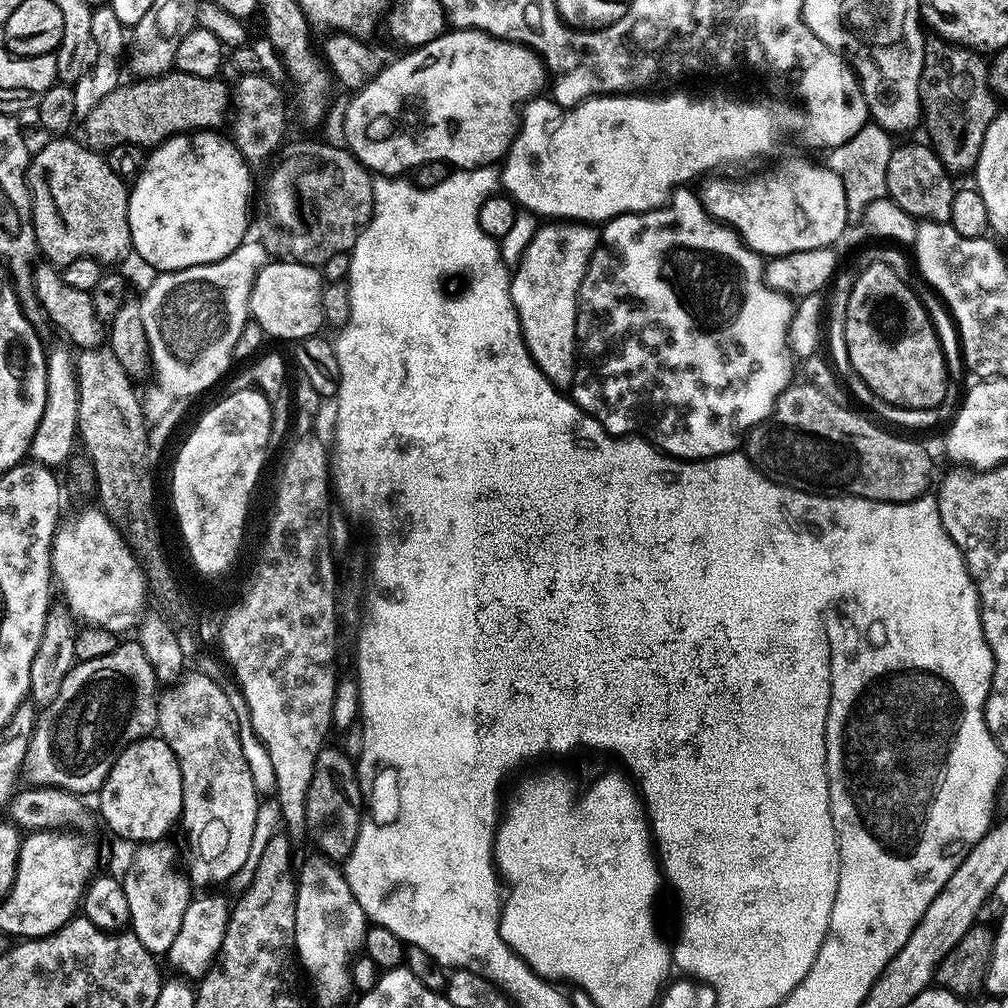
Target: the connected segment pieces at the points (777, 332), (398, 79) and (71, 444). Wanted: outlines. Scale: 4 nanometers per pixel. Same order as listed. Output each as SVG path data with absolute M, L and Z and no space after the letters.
M688 186L677 188L676 191L673 192L672 197L668 199L667 204L664 204L661 208L655 208L649 212L627 212L621 216L614 217L613 220L607 221L600 232L600 243L592 254L592 258L588 263L588 270L584 274L583 282L581 282L580 296L577 305L576 331L579 333L578 340L580 344L586 346L586 350L592 350L592 352L587 352L583 359L589 364L598 366L598 364L600 364L600 350L604 350L604 360L602 360L602 366L598 366L598 376L592 374L592 380L590 380L590 382L592 382L592 388L586 390L586 386L582 386L579 383L575 385L574 399L576 403L580 405L580 409L588 413L588 411L592 409L592 402L604 402L604 417L600 420L600 424L610 433L610 435L631 437L633 434L639 434L643 439L647 440L648 443L655 444L661 452L681 460L711 458L720 456L724 452L737 451L737 449L745 443L748 433L751 432L752 429L758 427L759 424L761 424L763 420L776 409L778 398L788 389L789 384L793 383L794 380L794 376L792 376L792 362L794 362L794 355L789 347L789 332L791 330L794 304L789 297L783 296L781 292L774 290L765 282L764 265L765 261L762 259L760 253L753 252L751 248L747 248L747 246L744 245L744 241L741 240L740 235L733 232L727 224L722 224L719 220L715 220L714 217L712 217L712 215L702 206L699 195Z
M461 28L445 31L444 35L434 38L434 42L424 44L420 48L405 51L405 56L397 58L393 64L384 64L374 79L367 81L364 87L355 93L352 101L347 101L344 114L344 140L357 162L363 164L369 172L380 176L399 177L411 173L422 162L438 162L445 160L453 169L486 168L503 161L508 154L508 147L514 142L520 130L520 122L525 105L533 98L541 95L540 87L546 84L546 69L543 60L524 44L515 40L499 40L489 32L477 32L475 28Z
M64 348L47 353L48 369L46 370L46 406L42 410L42 418L38 422L38 430L34 430L34 438L28 451L35 463L53 470L59 464L67 465L78 448L78 382L76 381L76 365L73 353Z

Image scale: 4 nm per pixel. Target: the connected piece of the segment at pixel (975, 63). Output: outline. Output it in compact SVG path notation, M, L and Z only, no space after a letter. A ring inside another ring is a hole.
M932 34L925 39L922 54L922 78L920 79L920 106L922 109L922 128L928 131L927 143L938 154L944 169L953 174L971 173L978 162L978 150L982 150L982 138L998 111L997 97L993 96L988 85L988 62L981 53L951 44L941 36Z

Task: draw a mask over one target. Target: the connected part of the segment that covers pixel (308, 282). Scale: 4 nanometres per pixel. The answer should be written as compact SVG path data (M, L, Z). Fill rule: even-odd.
M272 260L265 264L264 269L254 278L254 286L250 290L248 311L251 319L268 336L276 340L292 340L299 342L308 336L317 335L325 327L322 314L322 290L325 281L321 273L311 264L299 264L293 260Z

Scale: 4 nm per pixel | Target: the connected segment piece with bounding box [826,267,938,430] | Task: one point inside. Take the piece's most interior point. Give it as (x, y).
(842, 285)

